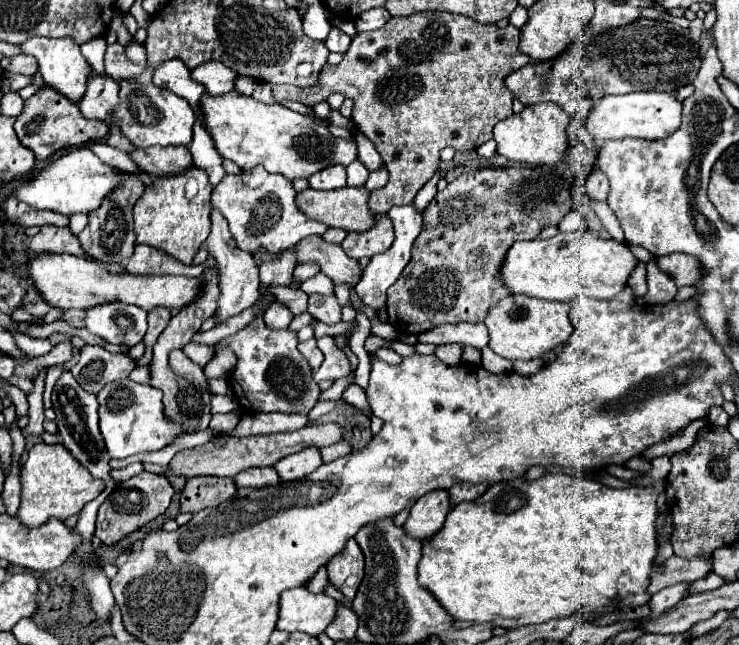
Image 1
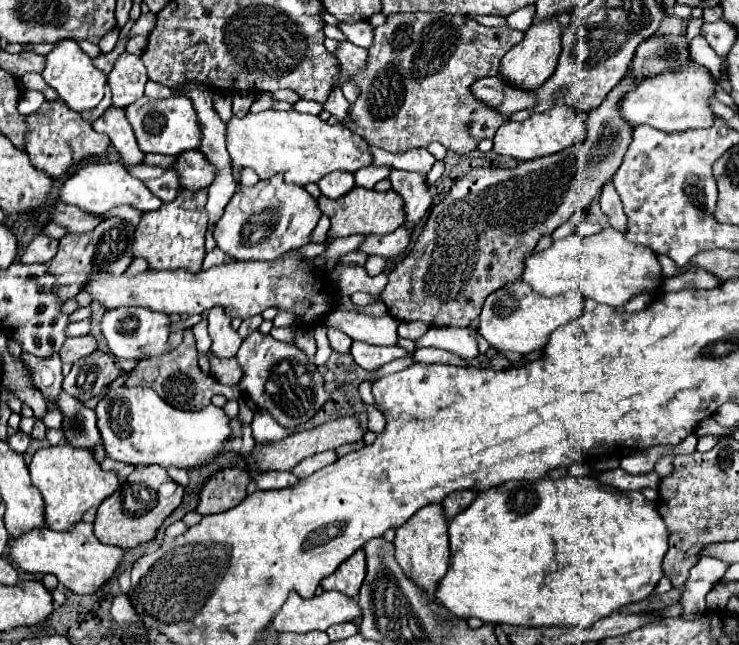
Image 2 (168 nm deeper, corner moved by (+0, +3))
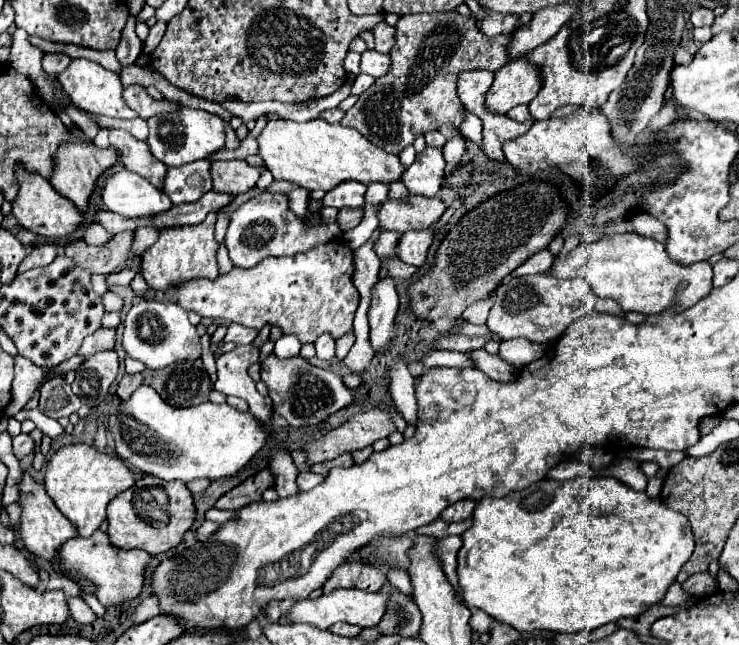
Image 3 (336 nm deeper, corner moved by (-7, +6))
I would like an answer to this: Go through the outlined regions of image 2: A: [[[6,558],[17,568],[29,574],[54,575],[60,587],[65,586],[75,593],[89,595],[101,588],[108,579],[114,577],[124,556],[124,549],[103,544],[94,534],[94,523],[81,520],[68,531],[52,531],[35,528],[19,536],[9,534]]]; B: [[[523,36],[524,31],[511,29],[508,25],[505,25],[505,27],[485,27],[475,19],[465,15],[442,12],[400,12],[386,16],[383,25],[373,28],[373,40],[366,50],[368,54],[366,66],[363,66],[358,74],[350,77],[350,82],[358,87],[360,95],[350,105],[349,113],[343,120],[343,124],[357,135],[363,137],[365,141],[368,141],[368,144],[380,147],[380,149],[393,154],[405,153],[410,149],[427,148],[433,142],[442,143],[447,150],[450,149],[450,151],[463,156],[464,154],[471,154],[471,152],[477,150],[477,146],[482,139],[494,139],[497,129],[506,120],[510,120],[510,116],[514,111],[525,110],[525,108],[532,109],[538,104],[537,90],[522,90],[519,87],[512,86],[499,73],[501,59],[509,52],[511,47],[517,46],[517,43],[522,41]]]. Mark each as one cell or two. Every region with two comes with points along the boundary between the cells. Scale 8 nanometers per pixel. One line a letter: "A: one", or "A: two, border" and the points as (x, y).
A: one
B: two, border (499, 75), (477, 79), (470, 86), (470, 90), (476, 98), (494, 107), (506, 119)

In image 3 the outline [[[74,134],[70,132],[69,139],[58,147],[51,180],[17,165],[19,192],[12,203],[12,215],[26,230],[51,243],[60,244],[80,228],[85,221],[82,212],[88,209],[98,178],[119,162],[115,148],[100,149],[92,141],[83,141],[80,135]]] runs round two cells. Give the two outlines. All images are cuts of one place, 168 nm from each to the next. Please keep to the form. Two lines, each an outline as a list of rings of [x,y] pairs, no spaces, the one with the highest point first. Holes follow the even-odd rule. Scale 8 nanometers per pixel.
[[[76,132],[69,133],[69,139],[65,144],[61,144],[56,152],[56,158],[53,164],[53,173],[49,184],[54,190],[64,198],[67,198],[79,209],[79,211],[86,212],[90,202],[90,196],[96,188],[98,178],[112,166],[119,162],[119,154],[113,147],[107,149],[98,148],[92,141],[83,141],[80,135]]]
[[[17,165],[17,179],[19,192],[12,203],[12,215],[18,219],[19,224],[51,243],[60,244],[64,239],[71,238],[71,234],[74,234],[80,228],[80,224],[85,221],[79,209],[70,200],[56,192],[49,184],[49,180],[24,170],[21,165]]]

